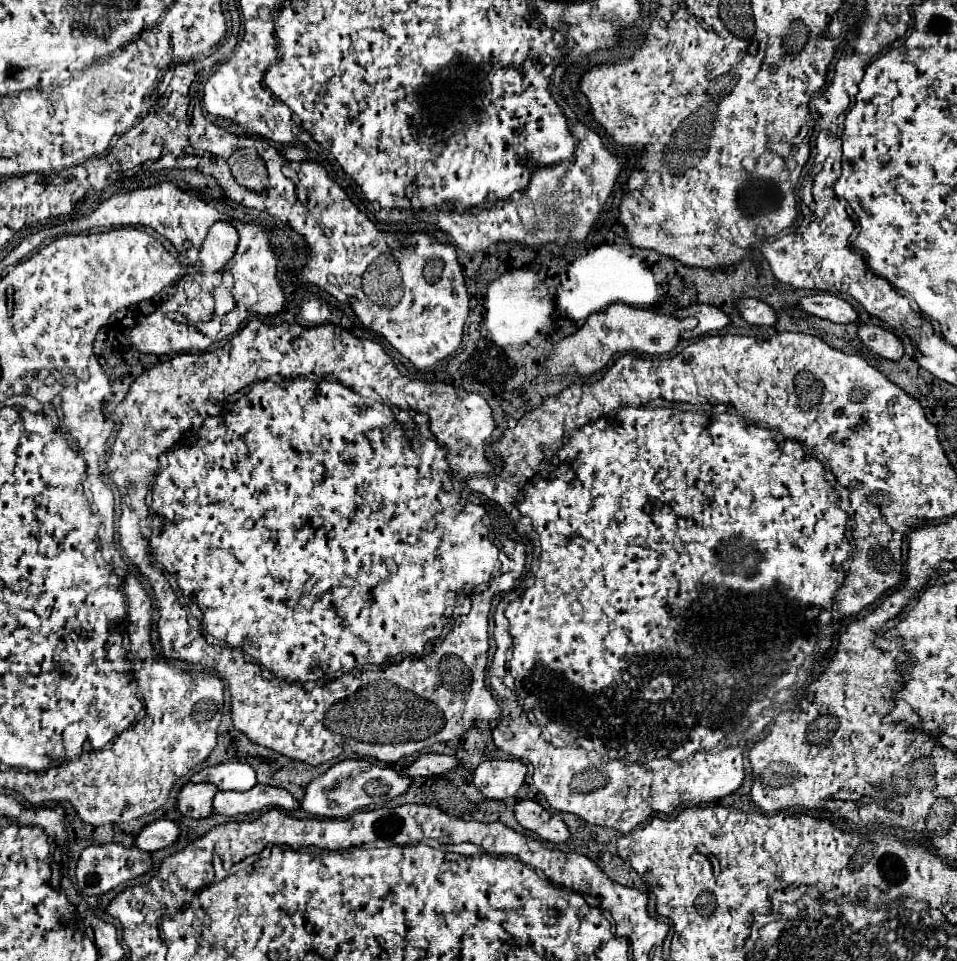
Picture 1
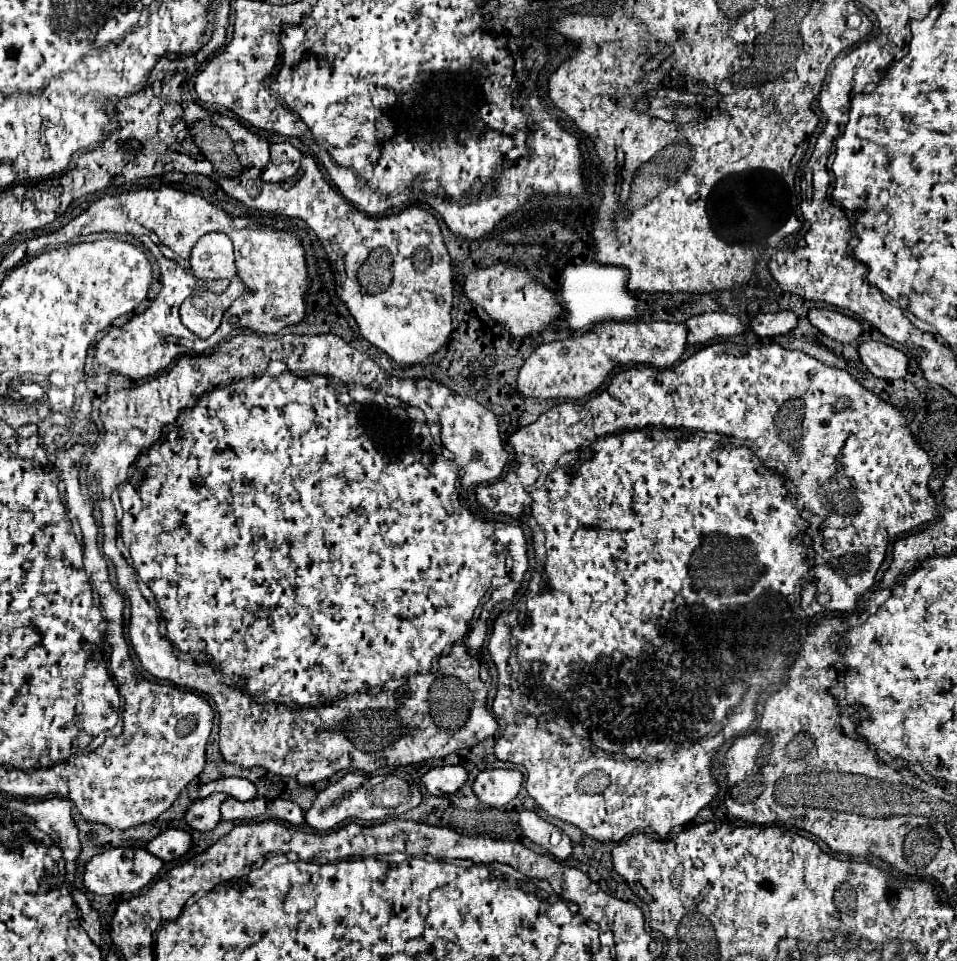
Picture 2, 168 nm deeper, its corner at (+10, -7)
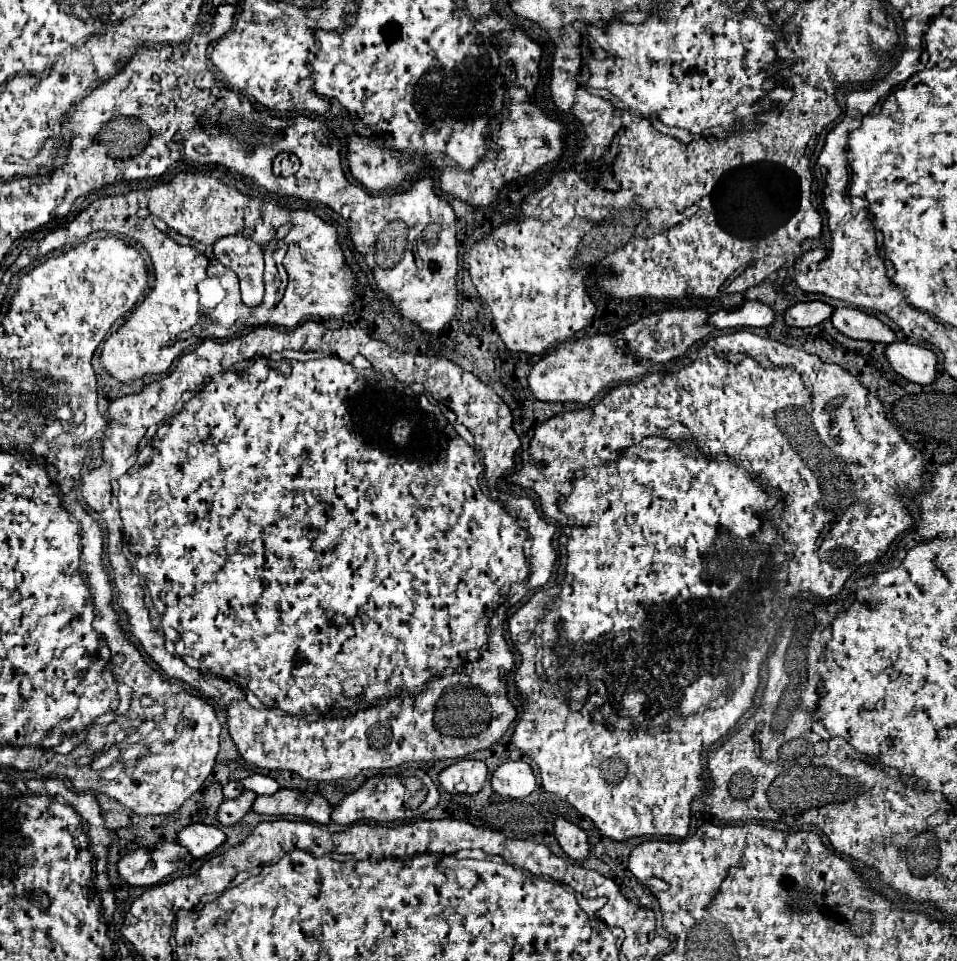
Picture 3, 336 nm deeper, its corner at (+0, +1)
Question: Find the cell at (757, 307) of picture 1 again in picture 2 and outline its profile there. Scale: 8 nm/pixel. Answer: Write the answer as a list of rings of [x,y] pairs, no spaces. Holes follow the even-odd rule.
[[[789,311],[759,313],[749,321],[749,327],[759,337],[773,337],[779,333],[789,333],[791,329],[795,329],[795,325],[797,325],[797,317]]]

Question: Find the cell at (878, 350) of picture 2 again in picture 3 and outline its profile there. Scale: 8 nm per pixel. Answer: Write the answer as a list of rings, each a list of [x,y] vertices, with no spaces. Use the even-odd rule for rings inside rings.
[[[903,341],[887,345],[887,359],[893,369],[911,383],[931,385],[937,375],[937,355],[931,349]]]

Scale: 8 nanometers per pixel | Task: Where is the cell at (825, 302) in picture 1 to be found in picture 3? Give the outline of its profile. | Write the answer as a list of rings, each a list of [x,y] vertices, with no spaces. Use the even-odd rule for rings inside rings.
[[[851,307],[835,309],[831,321],[833,321],[835,329],[839,329],[841,333],[845,333],[847,337],[853,337],[853,339],[877,341],[877,343],[883,343],[883,345],[895,343],[899,339],[877,317],[871,317],[871,315],[867,315],[859,309],[851,309]]]

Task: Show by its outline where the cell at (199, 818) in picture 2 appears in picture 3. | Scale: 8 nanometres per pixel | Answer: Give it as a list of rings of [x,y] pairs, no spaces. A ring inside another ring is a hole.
[[[243,791],[237,799],[223,801],[223,805],[219,807],[219,813],[217,813],[219,823],[221,825],[235,825],[235,823],[239,823],[245,817],[245,813],[251,811],[251,805],[253,805],[255,797],[257,795],[251,793],[251,791]]]

